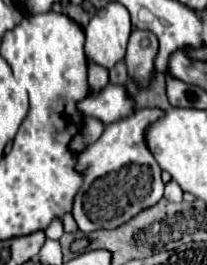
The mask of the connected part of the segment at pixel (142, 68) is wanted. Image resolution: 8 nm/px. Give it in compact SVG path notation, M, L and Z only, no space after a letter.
M143 29L133 31L129 37L125 63L127 63L129 77L135 77L135 81L139 83L141 89L147 87L147 83L149 83L155 55L157 55L155 35L151 31L143 31Z

